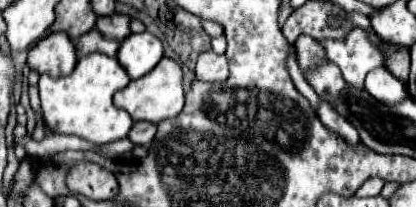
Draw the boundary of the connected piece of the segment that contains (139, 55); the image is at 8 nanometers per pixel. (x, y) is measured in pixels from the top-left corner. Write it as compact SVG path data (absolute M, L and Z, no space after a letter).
M149 31L131 33L121 41L117 59L127 69L131 79L139 79L149 73L163 57L163 43Z

